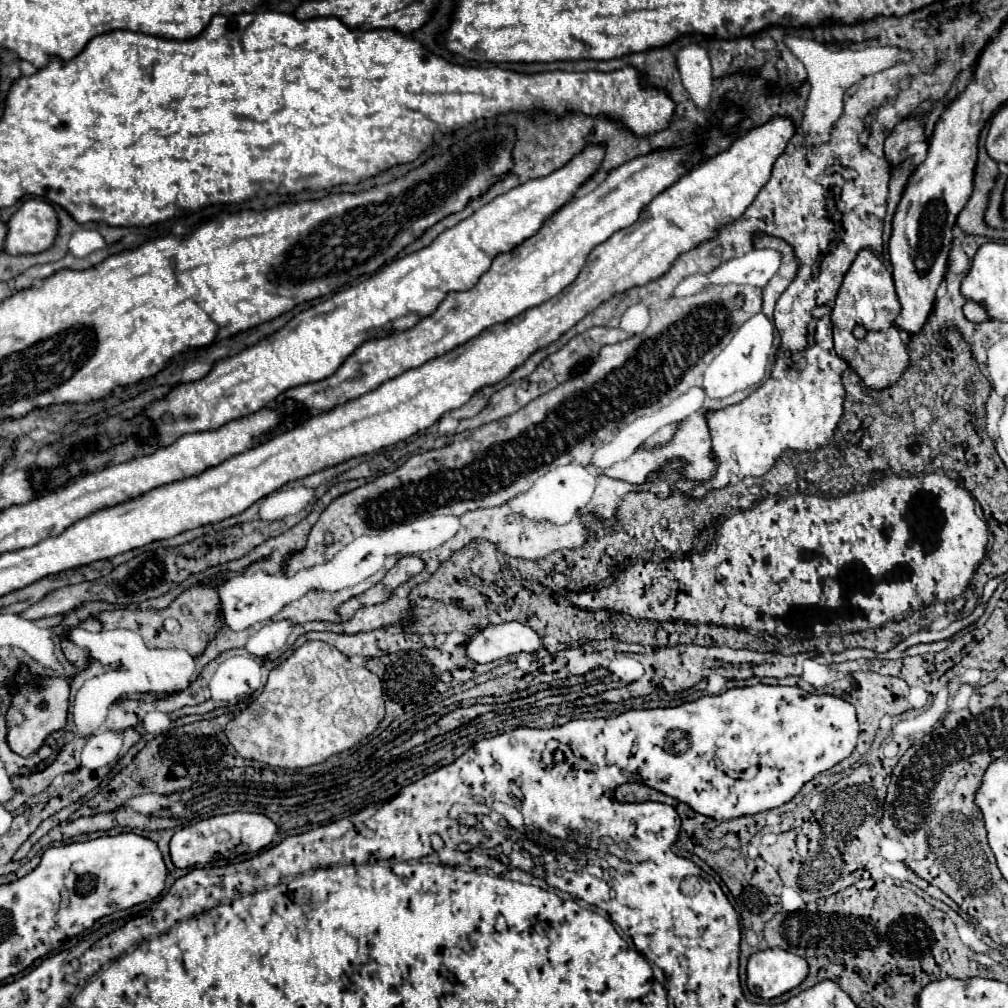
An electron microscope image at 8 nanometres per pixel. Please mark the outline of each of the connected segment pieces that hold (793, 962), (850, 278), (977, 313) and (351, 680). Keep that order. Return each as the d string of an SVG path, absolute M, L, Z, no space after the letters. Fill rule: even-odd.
M784 949L756 951L748 961L746 985L758 991L762 999L774 999L798 987L808 977L808 963L804 957Z
M862 249L846 273L842 287L838 289L838 297L832 309L832 323L836 353L848 361L848 365L866 385L874 385L872 389L886 389L888 385L894 385L908 367L908 349L894 325L898 313L900 303L894 293L892 273L884 267L882 259L874 251ZM856 325L866 329L864 339L854 337L852 329Z
M966 301L966 305L964 305L964 315L966 315L970 321L974 321L974 323L982 323L982 321L988 321L988 319L990 319L988 313L986 313L986 309L984 309L980 303L976 303L976 301Z
M308 641L270 671L264 691L226 725L226 735L244 759L254 759L272 767L296 769L322 763L330 755L350 749L362 737L374 733L382 719L384 699L380 679L366 667L354 665L336 647L322 641Z

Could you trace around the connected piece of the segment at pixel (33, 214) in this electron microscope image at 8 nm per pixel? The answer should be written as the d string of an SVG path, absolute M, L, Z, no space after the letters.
M26 199L8 221L4 251L10 255L30 255L50 249L58 235L58 213L44 199Z

